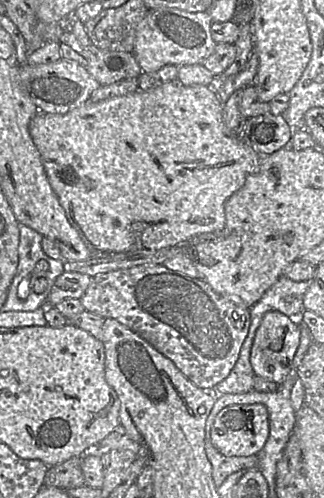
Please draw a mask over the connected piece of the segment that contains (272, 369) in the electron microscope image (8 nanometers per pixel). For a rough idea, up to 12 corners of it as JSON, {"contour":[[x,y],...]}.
{"contour":[[264,314],[250,352],[254,374],[282,384],[293,371],[300,325]]}

